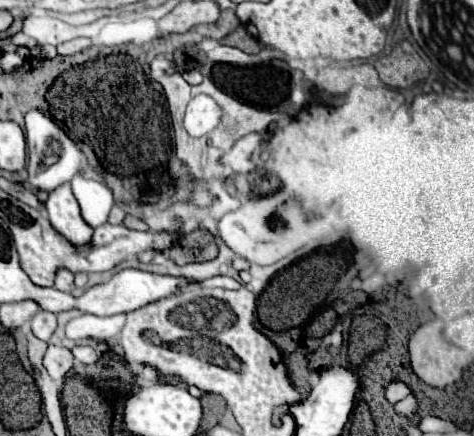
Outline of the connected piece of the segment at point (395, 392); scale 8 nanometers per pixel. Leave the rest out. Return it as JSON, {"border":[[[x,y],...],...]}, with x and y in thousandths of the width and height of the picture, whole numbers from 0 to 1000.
{"border":[[[833,874],[833,878],[825,878],[825,883],[816,888],[816,901],[812,901],[812,911],[816,911],[816,920],[821,920],[821,924],[838,924],[838,920],[854,915],[863,901],[867,901],[867,892],[863,892],[854,878],[846,878],[846,874]]]}

